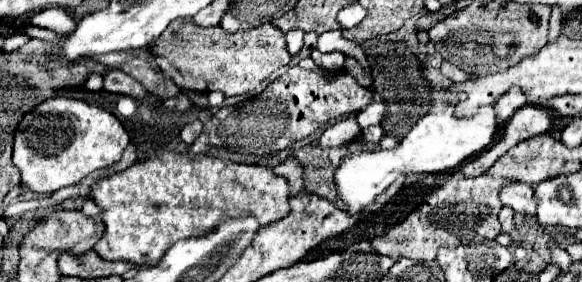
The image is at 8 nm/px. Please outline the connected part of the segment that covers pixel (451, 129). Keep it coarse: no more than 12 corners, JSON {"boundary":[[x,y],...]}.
{"boundary":[[494,106],[420,118],[392,150],[344,158],[336,186],[350,214],[400,176],[456,168],[492,144]]}

